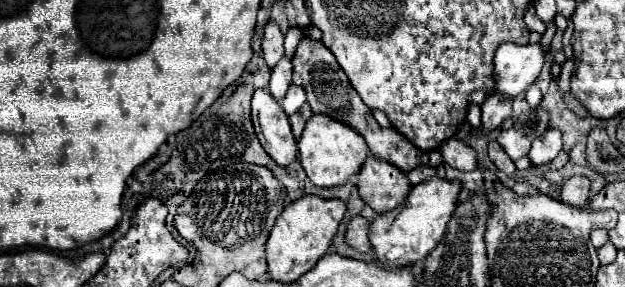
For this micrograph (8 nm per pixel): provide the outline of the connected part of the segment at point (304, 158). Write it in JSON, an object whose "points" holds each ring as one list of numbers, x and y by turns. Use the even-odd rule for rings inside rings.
{"points":[[313,114,301,134,301,140,297,142,299,148,299,162,303,164,307,176,317,186,335,186,347,182,353,174,359,174,365,158,369,156,369,148,349,124,339,122,325,114]]}

